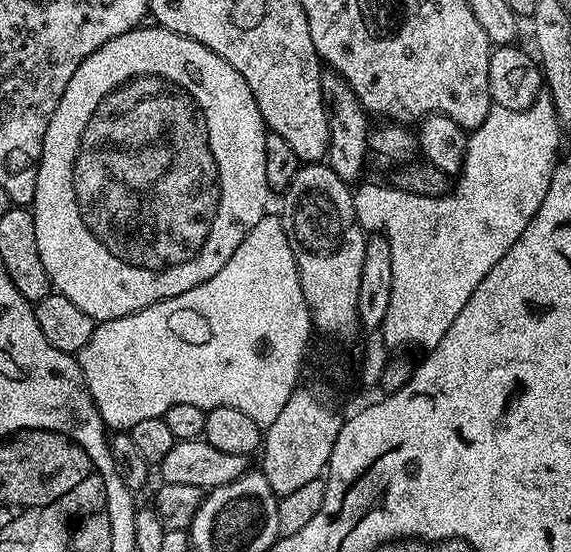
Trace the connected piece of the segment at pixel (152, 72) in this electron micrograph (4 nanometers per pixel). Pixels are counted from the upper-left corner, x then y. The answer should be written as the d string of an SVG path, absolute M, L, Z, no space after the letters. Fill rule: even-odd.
M159 26L151 27L131 28L126 34L118 34L118 38L110 38L110 42L98 46L98 50L94 50L94 54L87 56L78 66L78 70L74 70L74 78L70 78L70 82L50 118L50 126L46 126L36 193L30 205L34 218L34 234L38 242L38 254L42 254L42 266L46 266L46 274L50 278L53 289L66 298L70 298L70 302L74 302L74 306L78 306L78 310L86 310L86 314L90 314L92 319L97 322L122 318L126 314L142 310L154 302L162 302L174 298L178 294L186 294L186 290L214 278L214 274L218 274L218 270L222 270L222 266L226 266L226 262L230 262L230 254L234 254L234 250L238 250L238 246L242 246L242 238L246 238L246 234L250 234L250 230L254 230L254 226L258 226L258 222L269 211L270 189L266 182L266 138L269 129L258 110L258 102L254 102L254 94L250 94L250 86L246 86L246 78L242 78L242 74L238 74L238 70L234 70L234 66L230 66L230 62L226 62L226 58L218 58L218 54L214 54L214 50L202 46L198 41L186 38L182 34L174 34Z

